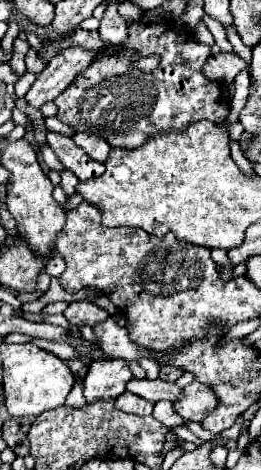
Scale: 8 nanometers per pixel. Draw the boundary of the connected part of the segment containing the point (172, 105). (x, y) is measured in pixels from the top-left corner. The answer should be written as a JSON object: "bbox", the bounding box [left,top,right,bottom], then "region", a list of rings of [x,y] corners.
{"bbox":[54,20,230,148],"region":[[[172,20],[154,24],[154,26],[132,22],[128,28],[128,42],[122,46],[136,48],[138,50],[136,58],[148,56],[148,54],[160,54],[158,70],[154,70],[152,74],[144,74],[130,66],[132,60],[100,54],[98,60],[88,70],[80,72],[74,78],[74,82],[54,100],[54,104],[58,106],[56,116],[60,122],[68,124],[76,132],[96,134],[104,138],[112,148],[138,148],[140,144],[146,144],[148,138],[156,134],[172,132],[172,130],[178,130],[178,132],[186,130],[188,122],[212,120],[218,124],[226,118],[230,106],[220,100],[220,86],[202,74],[202,66],[206,58],[210,56],[210,46],[198,44],[190,32],[178,34]]]}

